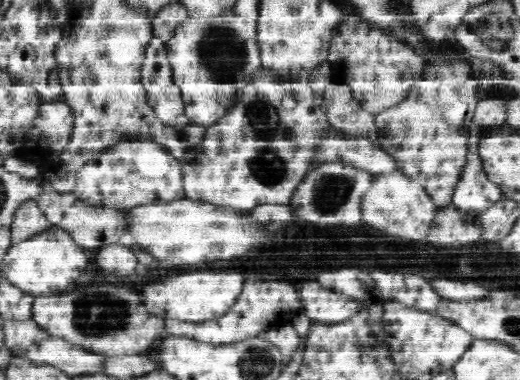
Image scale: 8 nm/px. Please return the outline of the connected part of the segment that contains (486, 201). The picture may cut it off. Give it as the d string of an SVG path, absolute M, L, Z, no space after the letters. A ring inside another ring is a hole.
M470 152L462 181L456 184L453 205L466 212L482 214L503 197L501 186L488 179L480 153Z

